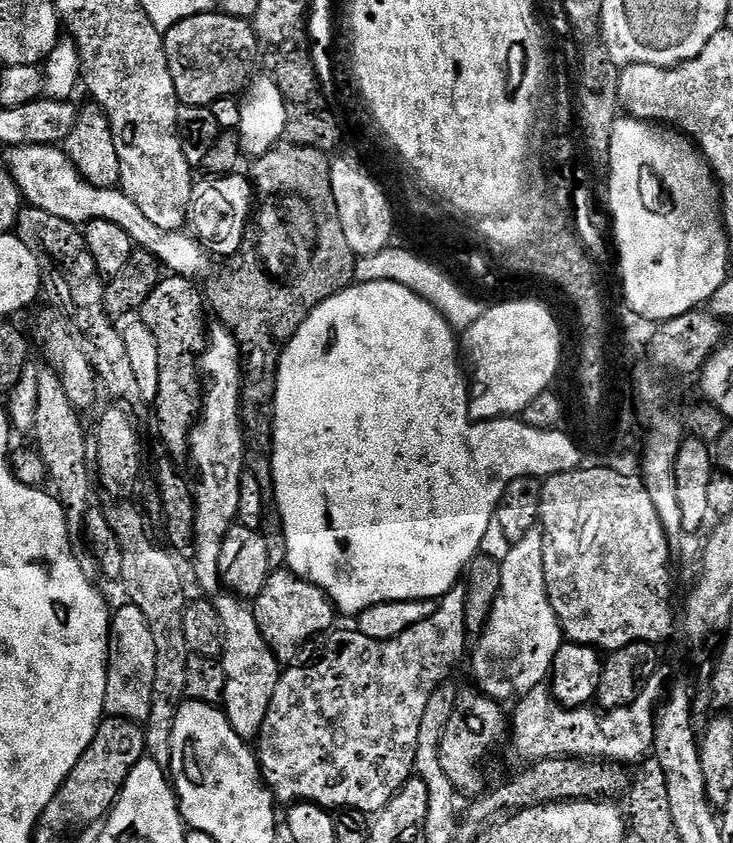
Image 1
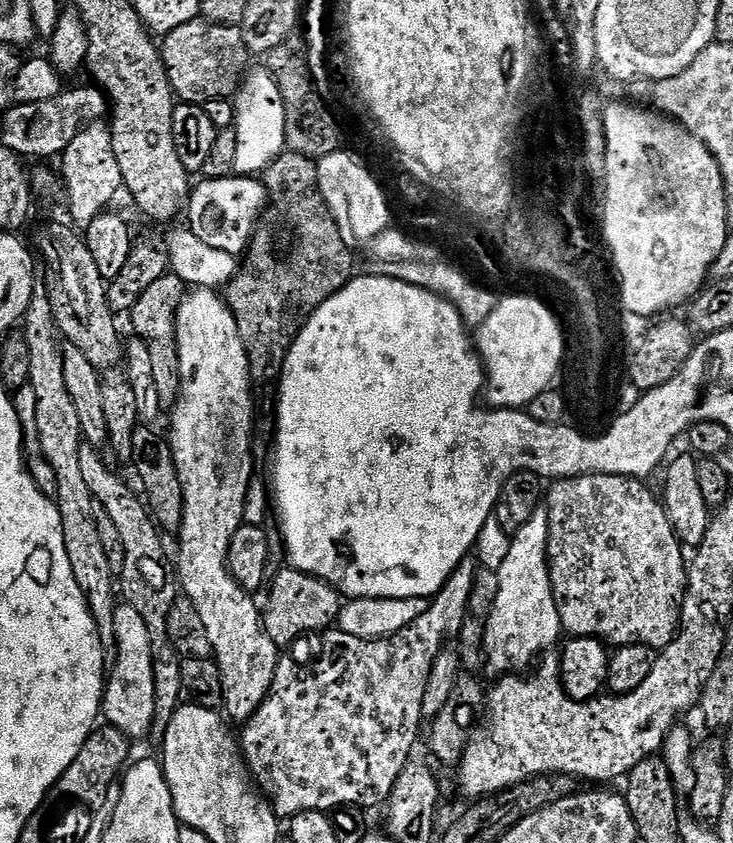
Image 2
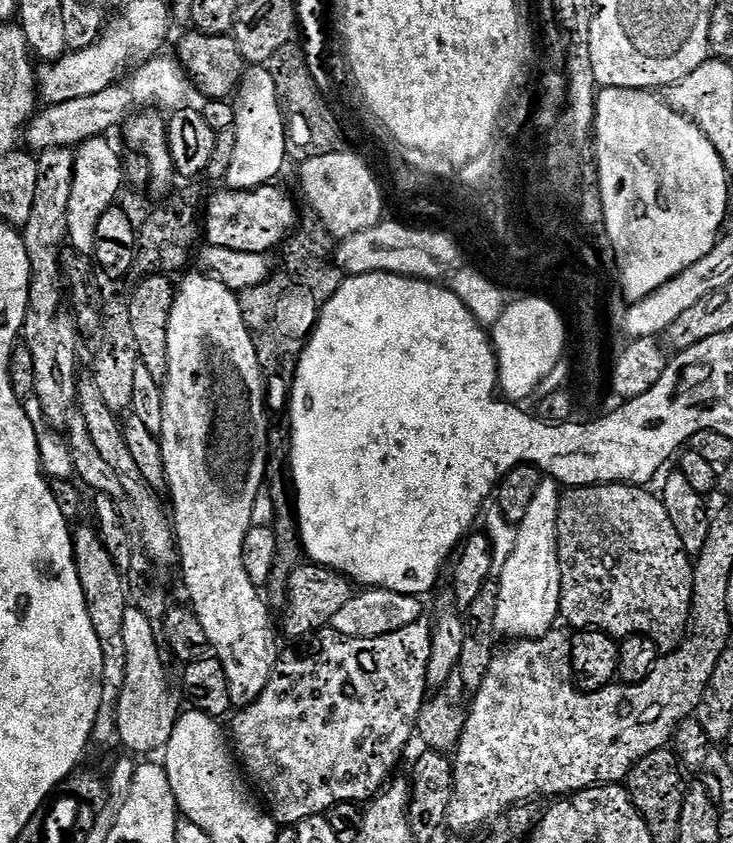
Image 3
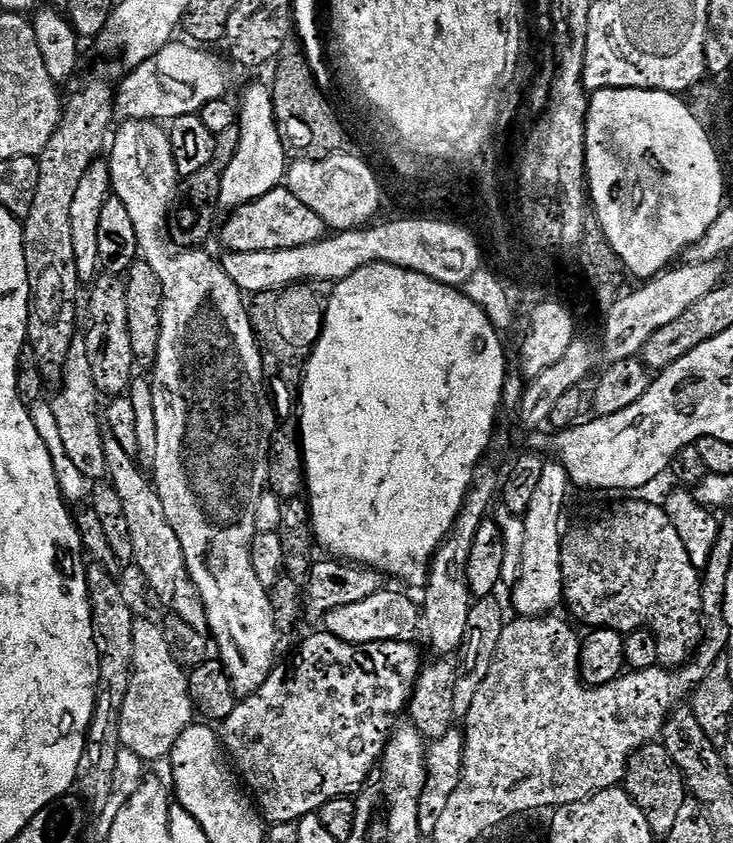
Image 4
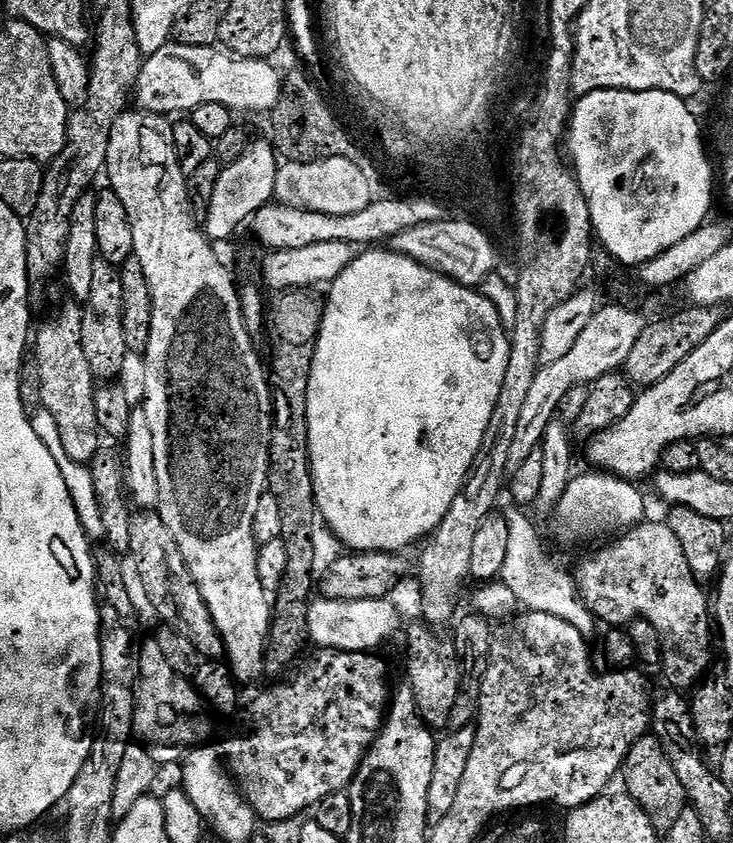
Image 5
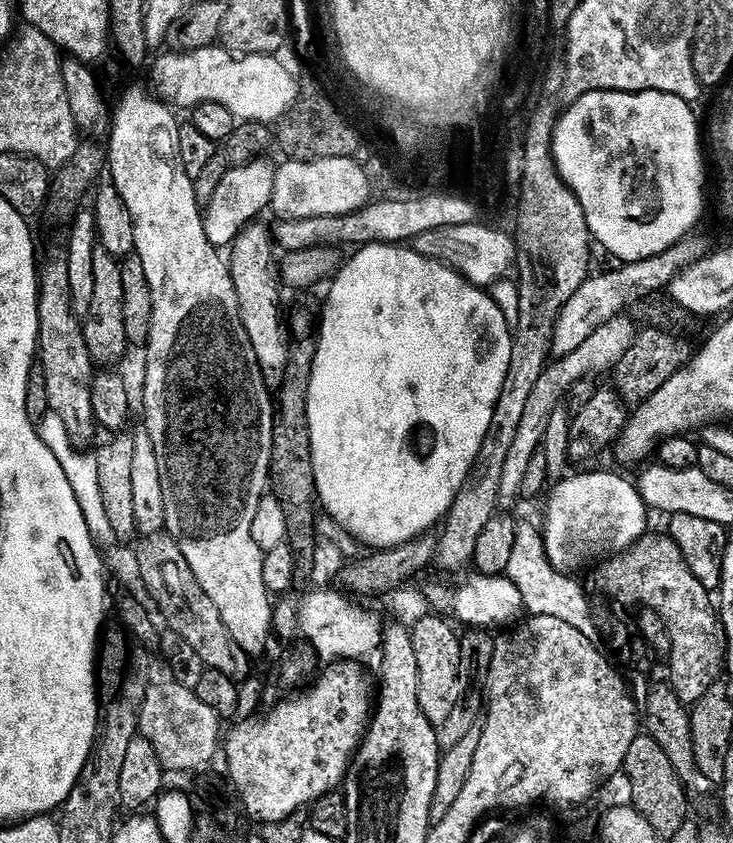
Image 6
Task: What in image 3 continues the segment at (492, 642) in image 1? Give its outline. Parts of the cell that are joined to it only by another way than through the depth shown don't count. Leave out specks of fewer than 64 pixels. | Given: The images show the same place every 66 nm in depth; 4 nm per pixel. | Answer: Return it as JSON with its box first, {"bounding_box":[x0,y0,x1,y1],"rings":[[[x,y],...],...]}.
{"bounding_box":[494,478,562,641],"rings":[[[544,478],[535,491],[534,498],[531,499],[530,507],[527,509],[526,518],[516,525],[516,541],[514,542],[514,554],[506,558],[506,566],[498,573],[498,610],[494,614],[494,626],[501,637],[512,636],[513,641],[536,640],[539,636],[553,631],[555,620],[560,616],[560,563],[558,562],[558,510],[560,509],[560,498],[562,495],[561,485],[551,478]]]}

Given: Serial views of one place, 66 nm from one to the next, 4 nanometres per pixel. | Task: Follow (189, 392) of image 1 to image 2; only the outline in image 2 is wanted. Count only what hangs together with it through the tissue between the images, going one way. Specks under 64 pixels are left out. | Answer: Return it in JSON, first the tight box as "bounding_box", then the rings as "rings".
{"bounding_box":[130,274,186,406],"rings":[[[169,274],[158,278],[138,298],[130,313],[132,328],[137,337],[144,340],[149,347],[151,366],[154,369],[155,385],[158,386],[158,398],[164,406],[175,405],[180,395],[180,359],[178,358],[178,345],[176,345],[176,312],[180,303],[184,301],[186,285],[182,278]]]}

